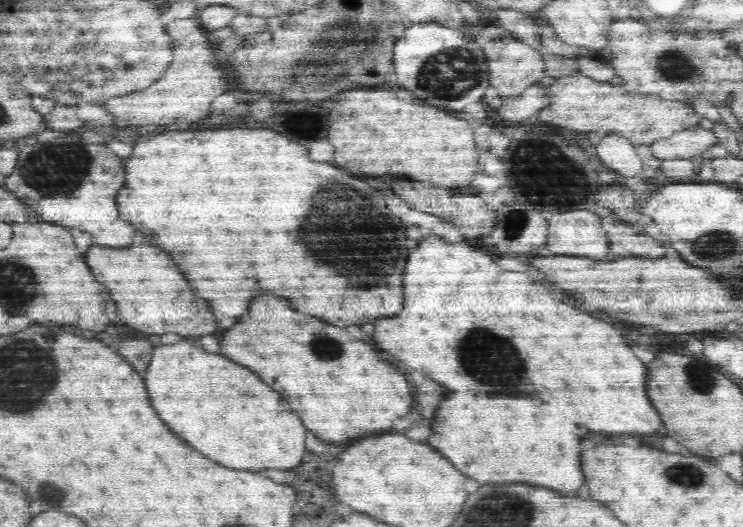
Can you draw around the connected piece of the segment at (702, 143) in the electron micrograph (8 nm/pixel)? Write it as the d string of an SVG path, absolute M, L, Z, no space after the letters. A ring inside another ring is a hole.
M699 128L673 132L670 136L657 138L647 147L650 154L658 160L674 158L690 158L700 156L700 152L708 146L718 144L712 130Z

